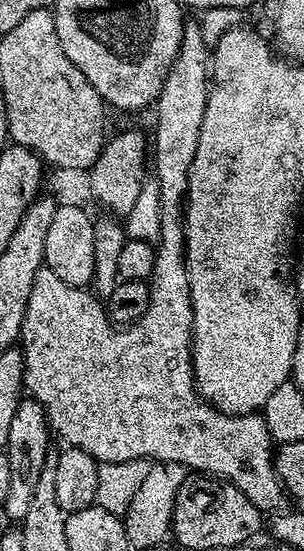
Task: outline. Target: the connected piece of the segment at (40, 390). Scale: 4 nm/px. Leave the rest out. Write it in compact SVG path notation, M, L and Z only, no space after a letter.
M186 24L179 55L155 102L157 126L153 129L153 137L151 133L151 159L157 163L155 180L159 187L161 235L156 246L157 267L151 278L151 303L147 311L136 323L118 327L109 320L102 298L88 288L63 283L55 271L42 267L35 275L35 283L31 283L31 299L27 299L19 338L19 348L25 355L23 385L28 396L44 407L50 430L56 436L58 433L66 446L87 451L87 455L99 463L123 463L141 458L148 458L153 463L179 463L186 470L230 481L255 503L257 509L277 511L286 504L287 492L274 469L275 442L262 414L221 413L201 396L193 373L193 304L189 264L185 261L184 208L189 190L189 168L199 147L199 131L207 111L210 84L211 47L204 41L200 24Z

